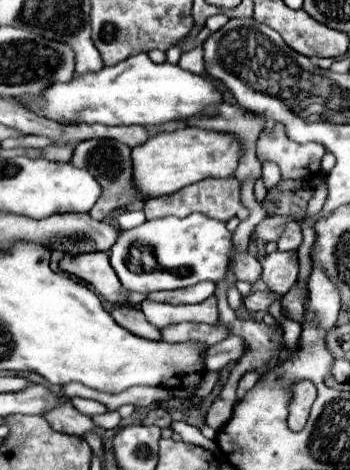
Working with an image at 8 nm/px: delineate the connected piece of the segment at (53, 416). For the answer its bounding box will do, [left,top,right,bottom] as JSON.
[44,402,104,436]

